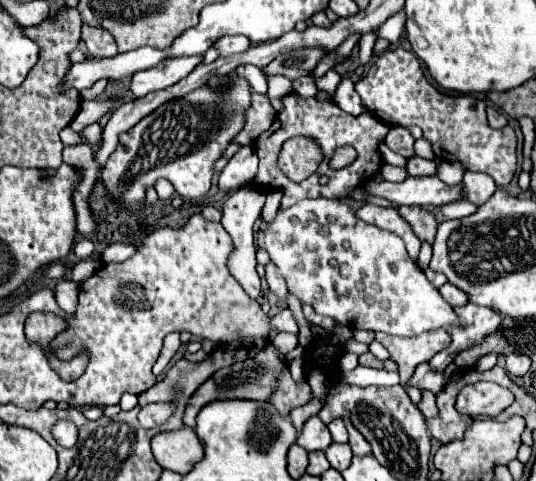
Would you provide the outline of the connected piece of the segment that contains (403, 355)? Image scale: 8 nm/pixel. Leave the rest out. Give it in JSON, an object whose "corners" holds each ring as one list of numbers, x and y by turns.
{"corners":[[446,330,426,332,426,334,410,336,410,338,390,336,390,334,378,332,376,340,390,352,390,358,400,366,398,372,400,372,400,382,402,384,406,384,406,380,410,378,410,372,418,364,428,362,430,356,448,348,450,342,452,342,450,334]]}

